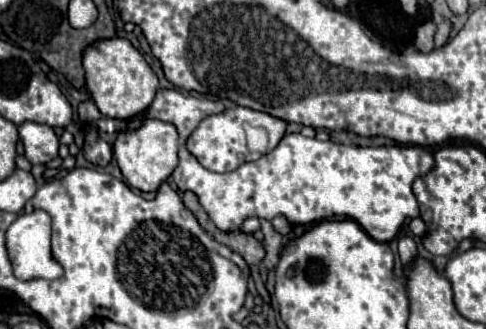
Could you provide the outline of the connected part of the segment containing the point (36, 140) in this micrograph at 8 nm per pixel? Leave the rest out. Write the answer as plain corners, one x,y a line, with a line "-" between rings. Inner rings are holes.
24,122
18,126
18,134
30,164
46,164
58,156
58,136
48,124

